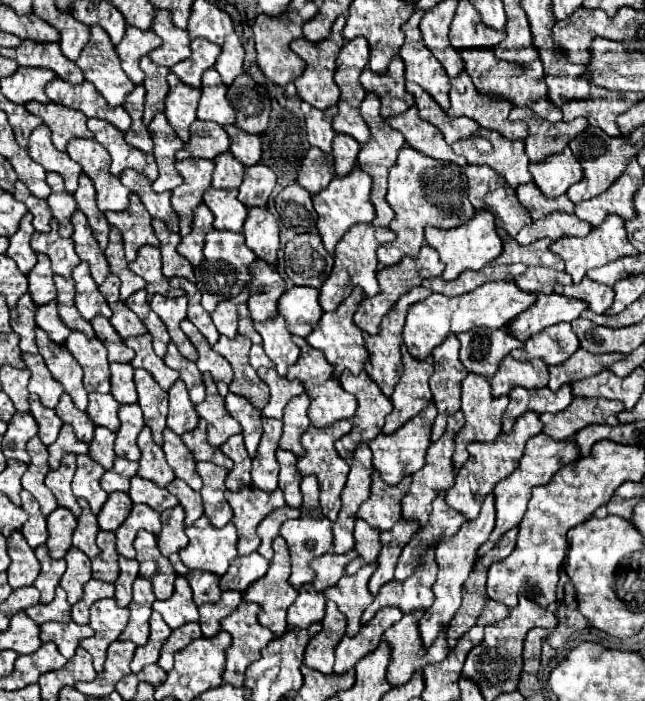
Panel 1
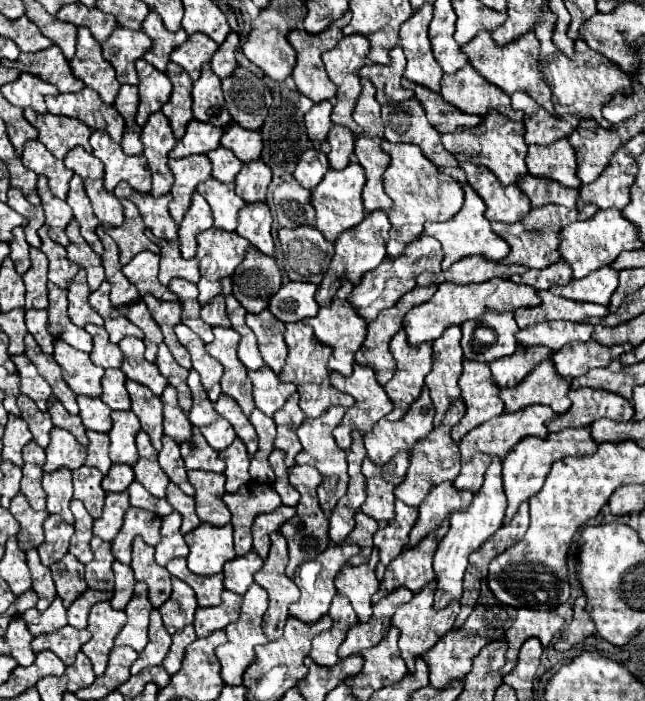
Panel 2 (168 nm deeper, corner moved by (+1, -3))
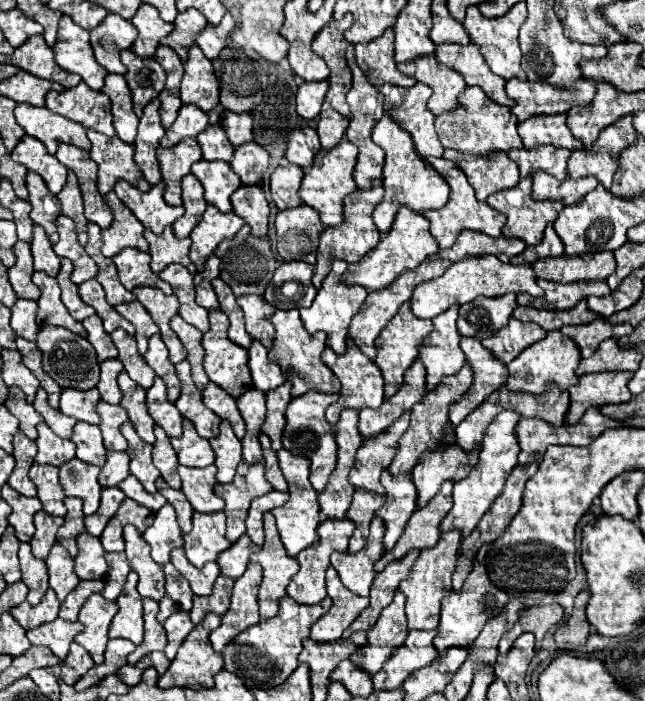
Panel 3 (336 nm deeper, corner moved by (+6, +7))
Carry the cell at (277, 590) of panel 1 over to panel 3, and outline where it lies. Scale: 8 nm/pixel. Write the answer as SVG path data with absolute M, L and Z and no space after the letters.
M272 512L264 514L264 530L266 530L266 542L256 554L250 556L250 560L258 562L264 568L264 578L258 592L258 606L260 606L260 618L268 620L276 616L278 600L286 594L286 586L300 566L296 558L290 558L286 554Z

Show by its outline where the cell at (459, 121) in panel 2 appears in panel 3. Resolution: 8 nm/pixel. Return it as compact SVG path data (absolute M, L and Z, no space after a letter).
M436 54L418 56L414 60L402 62L398 64L398 70L406 76L414 76L418 82L428 84L434 90L428 106L434 116L440 116L448 110L456 110L456 96L460 94L460 90L464 90L466 82L460 72L442 66L436 60Z

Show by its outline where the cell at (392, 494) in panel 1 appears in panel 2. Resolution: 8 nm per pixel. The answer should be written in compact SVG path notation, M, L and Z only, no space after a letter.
M393 456L385 468L377 468L371 460L363 460L363 476L367 478L367 500L361 512L375 520L393 520L395 488L403 482L409 468L409 456Z

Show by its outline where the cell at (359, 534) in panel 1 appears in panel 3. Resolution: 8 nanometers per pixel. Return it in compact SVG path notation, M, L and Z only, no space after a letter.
M356 488L354 498L352 498L352 506L348 508L348 518L356 524L356 532L350 538L350 552L360 552L364 548L364 542L368 538L368 526L370 520L376 516L376 510L384 504L384 496L380 494L372 494L370 490L362 490Z

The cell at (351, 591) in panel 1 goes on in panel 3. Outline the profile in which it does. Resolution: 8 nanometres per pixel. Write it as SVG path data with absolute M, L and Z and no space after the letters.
M374 518L370 524L370 536L366 540L366 546L358 554L332 554L332 566L336 566L344 586L360 596L368 596L372 580L376 576L374 562L384 554L384 522L380 518Z

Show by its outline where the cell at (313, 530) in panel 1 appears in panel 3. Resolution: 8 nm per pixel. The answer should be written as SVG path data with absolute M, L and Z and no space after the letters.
M280 448L276 452L278 456L278 462L280 462L280 468L284 472L284 478L290 486L290 500L284 504L284 506L278 506L272 510L274 518L276 518L276 524L278 524L278 532L280 532L280 538L286 546L286 552L288 556L298 556L300 550L304 550L306 546L312 546L316 540L318 540L318 534L316 534L316 528L320 524L320 506L318 506L318 492L312 488L312 484L308 482L308 458L304 456L296 456L292 452L288 452L286 448Z

